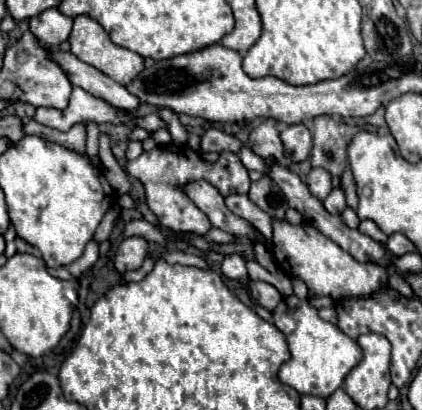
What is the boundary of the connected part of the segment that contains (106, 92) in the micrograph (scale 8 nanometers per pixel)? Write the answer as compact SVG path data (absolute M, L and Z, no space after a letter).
M50 49L50 55L64 67L72 85L82 87L84 91L108 101L110 105L114 105L118 109L126 109L126 111L140 109L142 103L136 101L136 97L132 97L132 93L128 93L128 89L124 85L112 81L108 75L104 75L96 67L76 59L72 53L62 53L58 49Z

